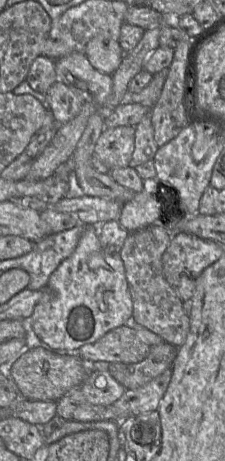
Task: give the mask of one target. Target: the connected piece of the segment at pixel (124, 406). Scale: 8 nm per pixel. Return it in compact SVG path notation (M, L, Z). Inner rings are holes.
M170 367L170 368L167 368L159 376L157 376L156 378L154 378L153 380L148 382L147 384L145 384L139 388L136 388L136 389L126 390L124 392L124 394L113 404L113 407L115 407L115 409L116 409L116 420L105 420L105 421L117 421L120 423L122 420L124 420L125 418L130 417L130 416L136 416L136 415L151 412L151 411L158 411L160 401L163 398L163 396L168 388L171 377L172 377L172 369Z

